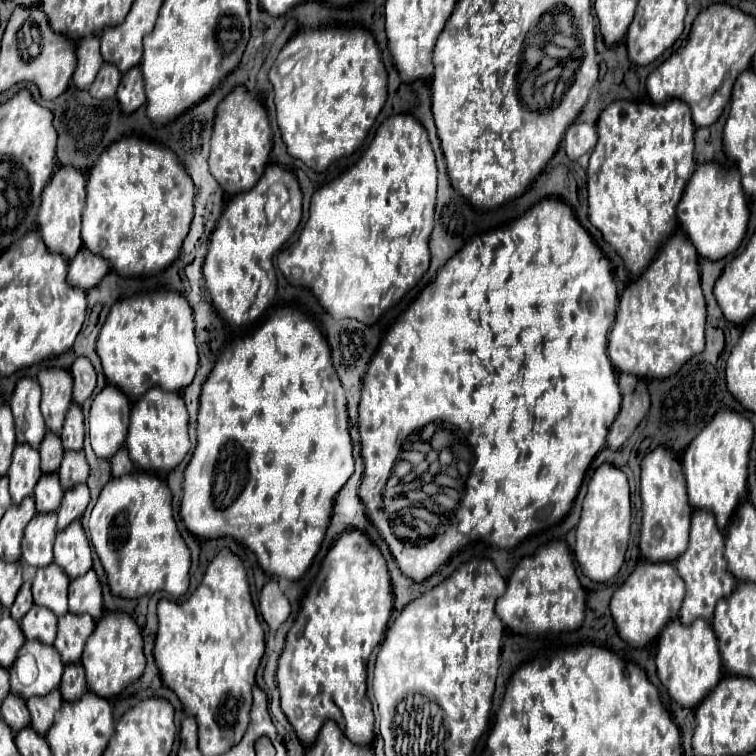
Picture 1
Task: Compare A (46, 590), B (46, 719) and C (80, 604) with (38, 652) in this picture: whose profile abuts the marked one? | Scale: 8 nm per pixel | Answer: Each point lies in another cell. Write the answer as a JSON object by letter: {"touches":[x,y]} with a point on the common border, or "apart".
{"A":"apart","B":{"touches":[42,695]},"C":"apart"}

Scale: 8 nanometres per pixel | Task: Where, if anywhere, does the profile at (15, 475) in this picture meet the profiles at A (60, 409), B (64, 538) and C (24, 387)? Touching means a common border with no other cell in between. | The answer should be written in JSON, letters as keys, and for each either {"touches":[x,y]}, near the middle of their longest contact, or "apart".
{"A":"apart","B":"apart","C":{"touches":[27,444]}}

